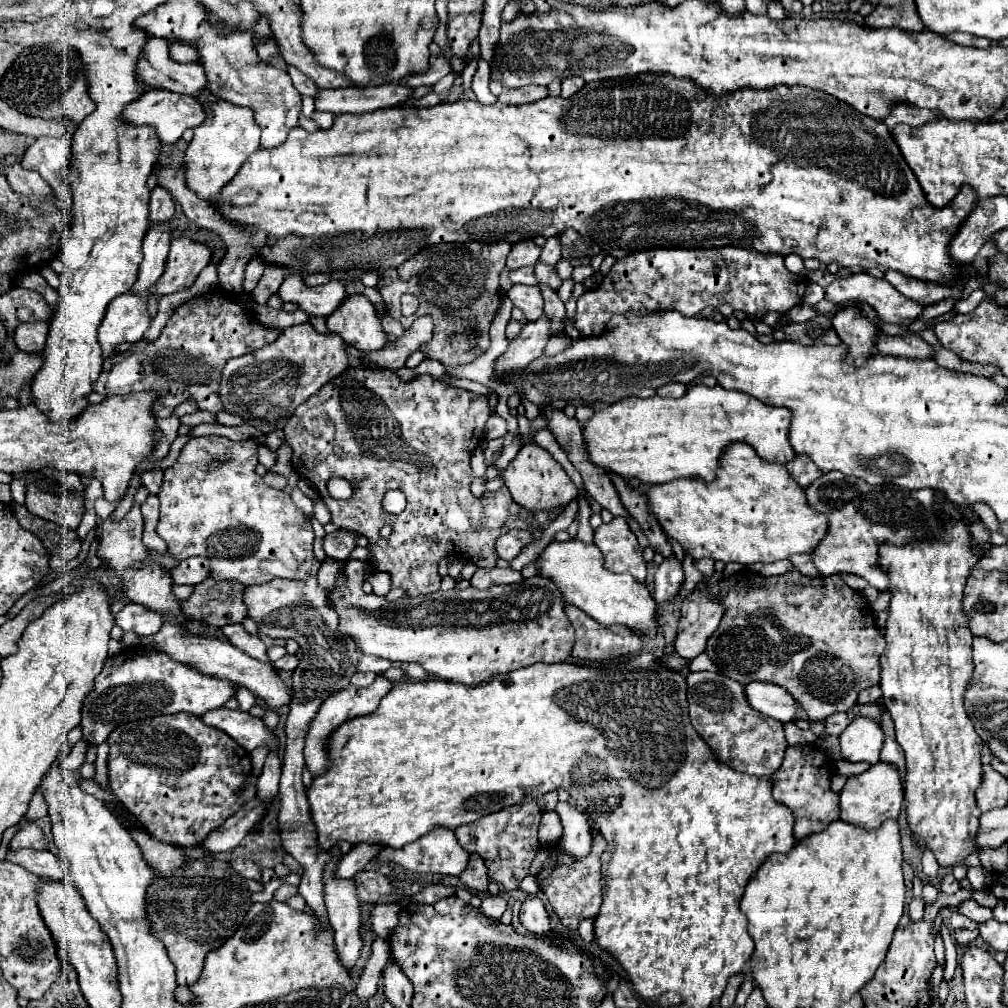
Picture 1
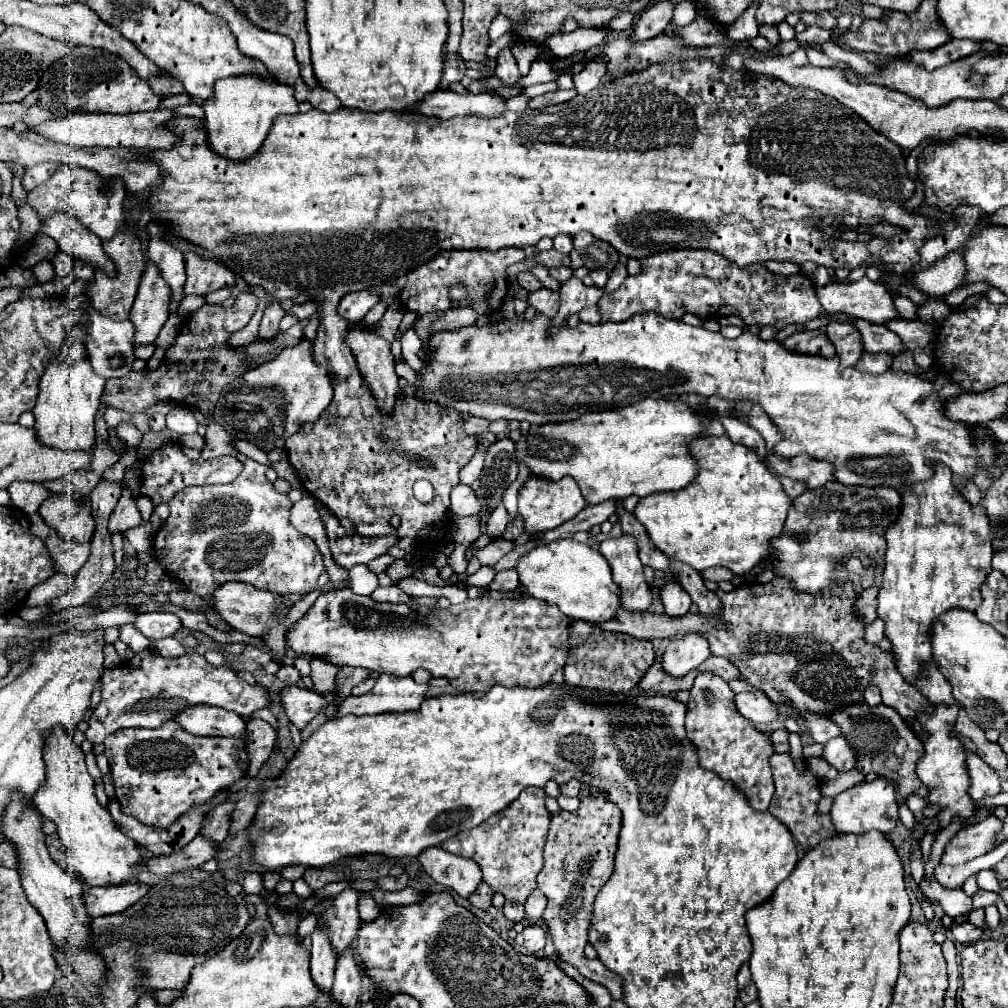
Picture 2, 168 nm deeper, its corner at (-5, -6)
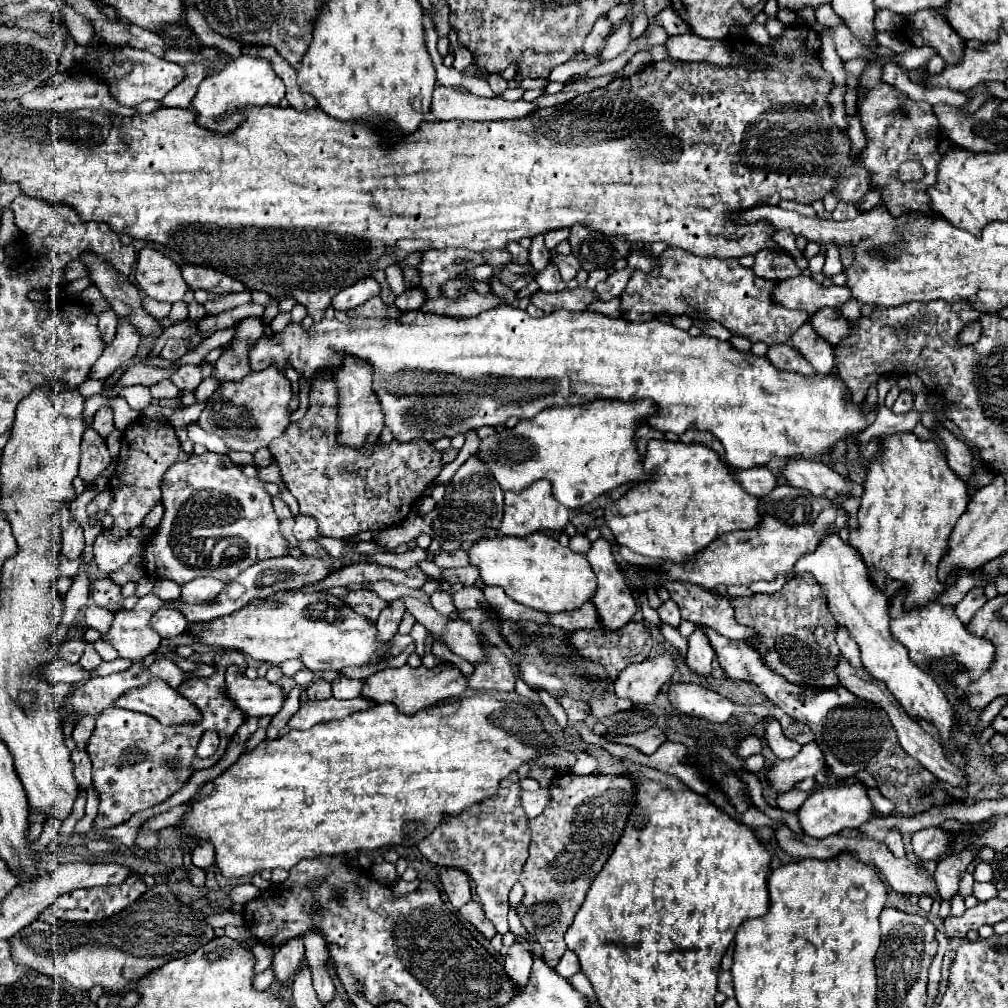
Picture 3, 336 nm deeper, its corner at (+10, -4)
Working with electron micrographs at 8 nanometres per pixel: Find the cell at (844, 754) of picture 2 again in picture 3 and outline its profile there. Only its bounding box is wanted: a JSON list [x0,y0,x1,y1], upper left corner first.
[766,743,824,791]

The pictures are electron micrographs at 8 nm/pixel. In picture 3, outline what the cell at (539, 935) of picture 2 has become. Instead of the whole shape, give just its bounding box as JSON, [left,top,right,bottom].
[504,943,532,991]

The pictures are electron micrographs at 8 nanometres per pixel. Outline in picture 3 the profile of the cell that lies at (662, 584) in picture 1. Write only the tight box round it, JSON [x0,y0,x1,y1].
[658,599,680,627]

